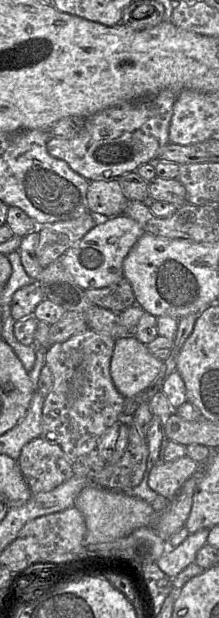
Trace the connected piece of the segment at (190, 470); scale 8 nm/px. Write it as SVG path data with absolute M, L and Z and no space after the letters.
M187 455L173 461L155 463L148 485L158 495L172 499L184 483L199 470L199 464Z

